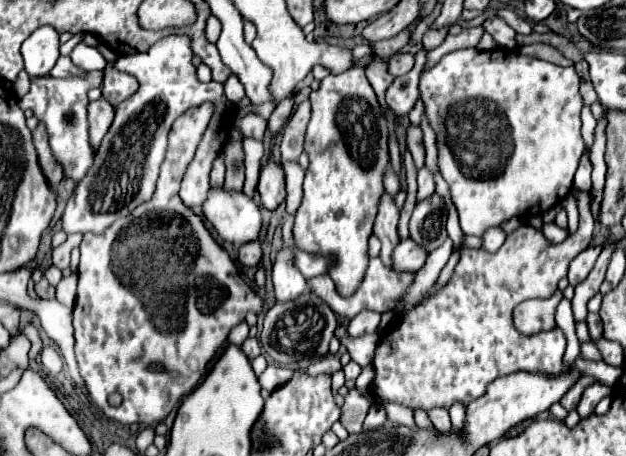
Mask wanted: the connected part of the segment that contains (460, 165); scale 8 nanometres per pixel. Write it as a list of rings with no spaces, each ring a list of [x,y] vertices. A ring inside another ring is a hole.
[[[503,48],[453,50],[433,68],[421,72],[419,92],[429,126],[437,134],[439,170],[449,184],[465,234],[483,236],[487,228],[509,218],[543,214],[569,194],[579,158],[585,152],[579,120],[583,100],[573,66],[563,68]]]

